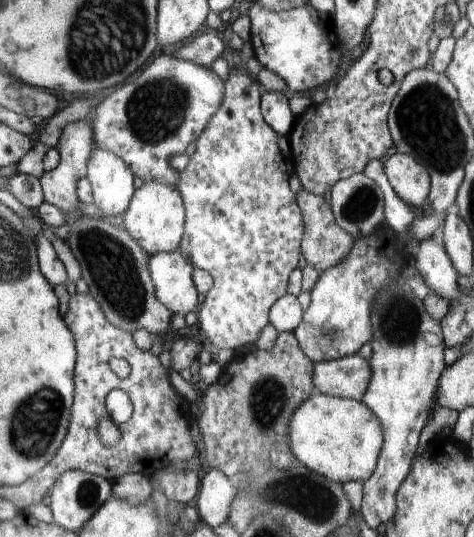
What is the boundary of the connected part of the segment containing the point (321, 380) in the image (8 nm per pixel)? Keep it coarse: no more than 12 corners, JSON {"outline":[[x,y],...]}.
{"outline":[[358,353],[313,366],[314,392],[363,402],[369,360]]}

